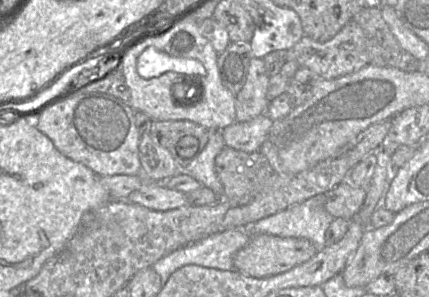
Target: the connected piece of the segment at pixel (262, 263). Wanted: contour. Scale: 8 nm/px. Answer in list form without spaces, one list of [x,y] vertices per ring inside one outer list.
[[[251,234],[250,241],[233,257],[234,269],[250,277],[284,273],[311,259],[318,250],[307,239]]]

